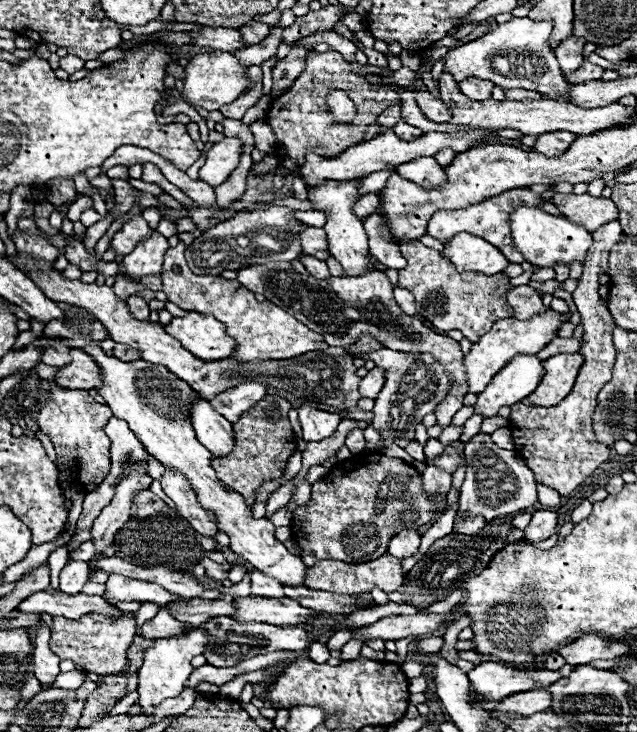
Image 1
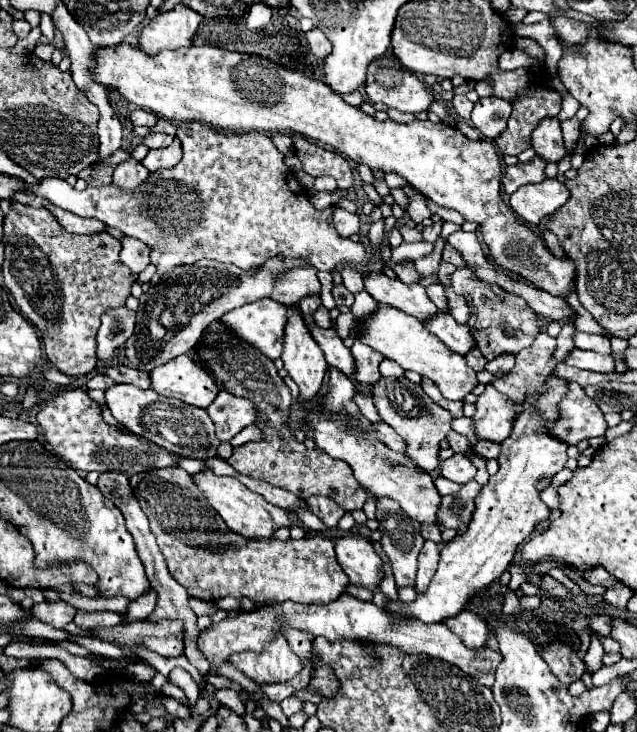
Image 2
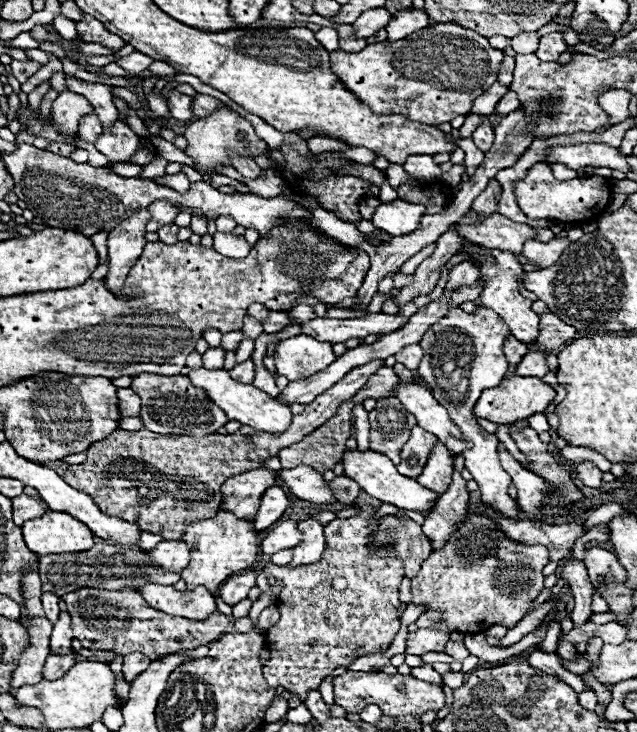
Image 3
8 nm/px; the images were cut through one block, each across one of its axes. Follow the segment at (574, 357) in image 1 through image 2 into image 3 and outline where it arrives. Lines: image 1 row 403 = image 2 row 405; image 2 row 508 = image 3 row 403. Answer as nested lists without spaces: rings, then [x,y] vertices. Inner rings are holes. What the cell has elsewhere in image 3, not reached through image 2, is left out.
[[[510,376],[500,382],[496,388],[488,388],[480,394],[478,402],[474,404],[474,414],[478,418],[486,418],[496,424],[512,424],[516,420],[526,420],[538,412],[546,412],[548,404],[556,398],[556,390],[546,386],[540,378],[520,378]]]

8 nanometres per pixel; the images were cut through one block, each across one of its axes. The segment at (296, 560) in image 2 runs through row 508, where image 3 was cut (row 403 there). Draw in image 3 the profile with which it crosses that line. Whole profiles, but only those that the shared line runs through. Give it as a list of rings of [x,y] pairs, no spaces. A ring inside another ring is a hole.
[[[140,374],[132,380],[130,386],[142,398],[140,418],[144,428],[152,428],[152,432],[172,432],[172,434],[194,434],[206,436],[208,432],[218,432],[228,418],[202,388],[192,388],[188,376],[160,376],[160,374]]]

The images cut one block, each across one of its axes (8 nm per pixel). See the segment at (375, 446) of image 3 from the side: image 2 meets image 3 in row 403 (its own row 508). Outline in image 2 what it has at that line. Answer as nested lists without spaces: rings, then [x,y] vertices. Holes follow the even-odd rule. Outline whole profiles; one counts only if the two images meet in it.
[[[382,498],[382,500],[376,500],[376,520],[380,522],[380,532],[382,532],[382,548],[390,560],[390,566],[392,566],[392,574],[396,578],[396,588],[404,588],[404,586],[410,586],[414,584],[414,578],[416,578],[416,558],[418,558],[418,552],[424,544],[424,538],[420,536],[420,524],[416,520],[410,520],[396,502],[388,500],[388,498]]]

